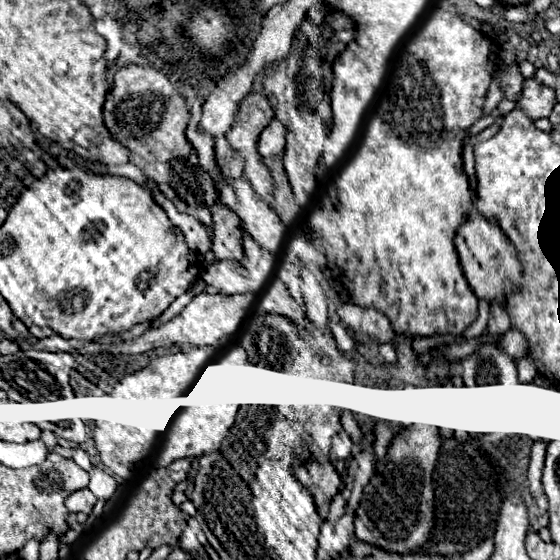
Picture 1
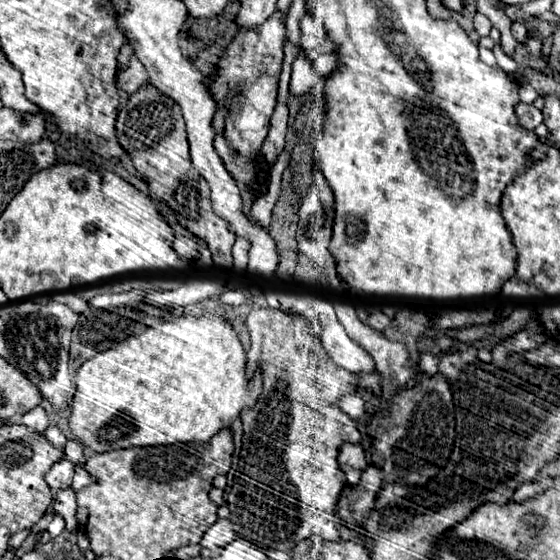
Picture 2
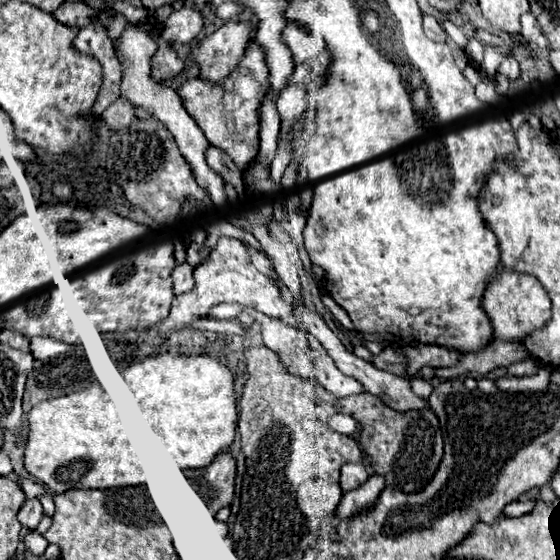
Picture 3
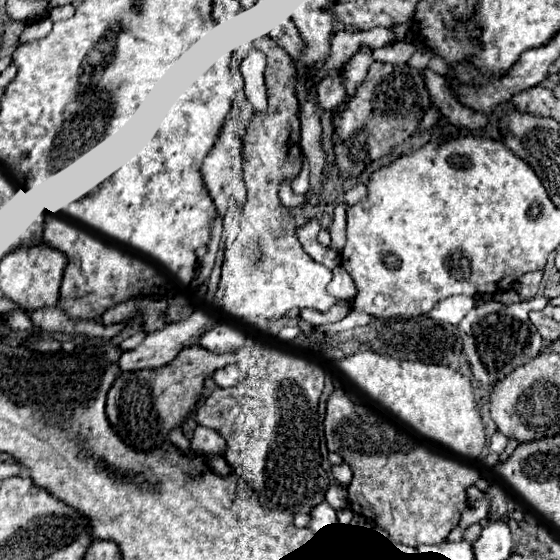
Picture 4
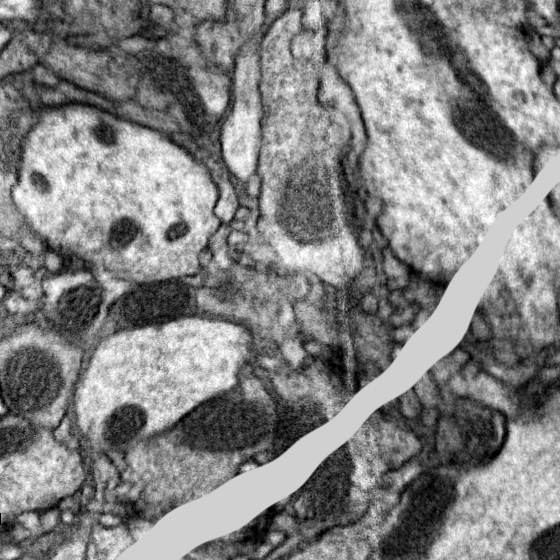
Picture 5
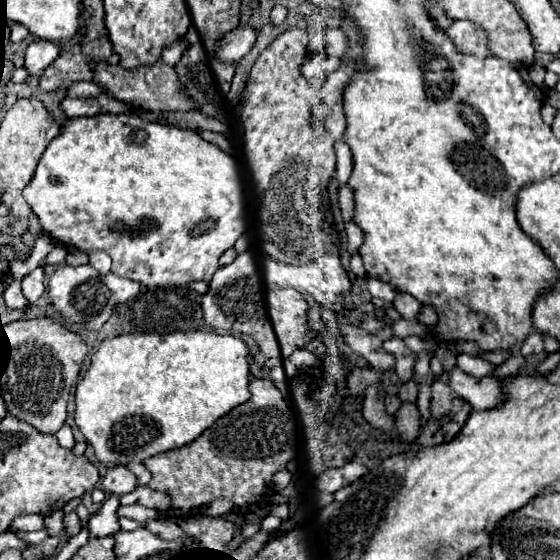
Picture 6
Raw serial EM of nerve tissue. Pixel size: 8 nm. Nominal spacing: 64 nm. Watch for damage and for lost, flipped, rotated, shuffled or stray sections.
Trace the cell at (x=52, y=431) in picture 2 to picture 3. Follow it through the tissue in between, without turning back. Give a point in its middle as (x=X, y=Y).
(x=33, y=490)

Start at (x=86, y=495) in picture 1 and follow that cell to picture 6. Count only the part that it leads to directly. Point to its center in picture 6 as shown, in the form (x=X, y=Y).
(x=120, y=480)

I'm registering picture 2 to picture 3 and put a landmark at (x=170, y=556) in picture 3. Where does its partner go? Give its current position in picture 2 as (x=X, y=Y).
(x=206, y=509)

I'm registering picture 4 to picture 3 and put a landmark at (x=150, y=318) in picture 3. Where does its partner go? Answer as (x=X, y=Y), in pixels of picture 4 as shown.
(x=369, y=313)

